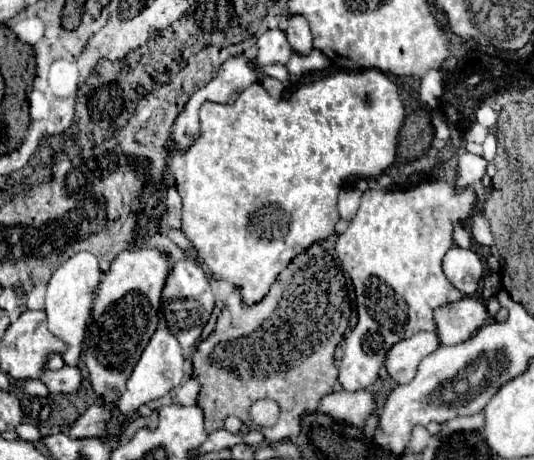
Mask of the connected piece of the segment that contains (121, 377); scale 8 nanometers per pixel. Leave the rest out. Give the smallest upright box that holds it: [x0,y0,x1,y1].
[86,248,170,404]

